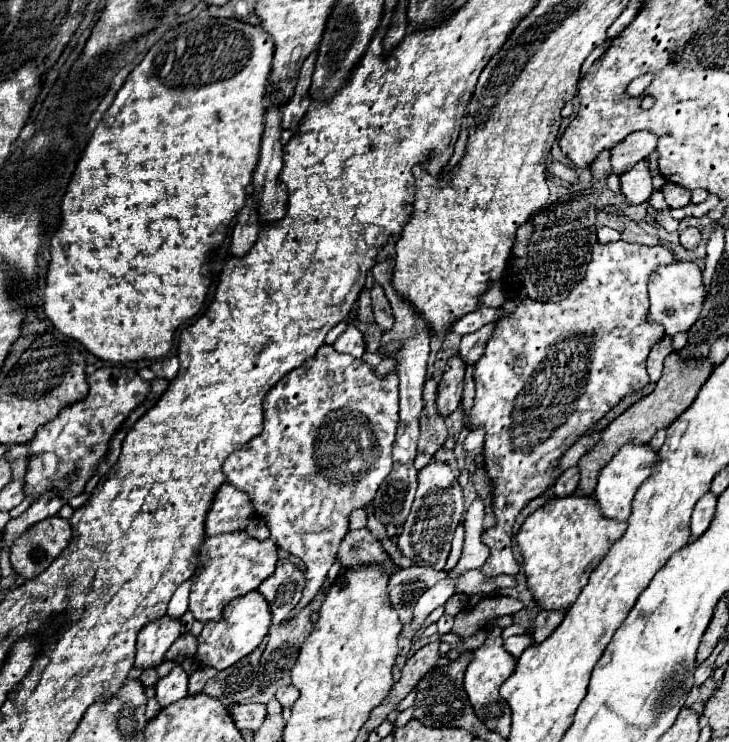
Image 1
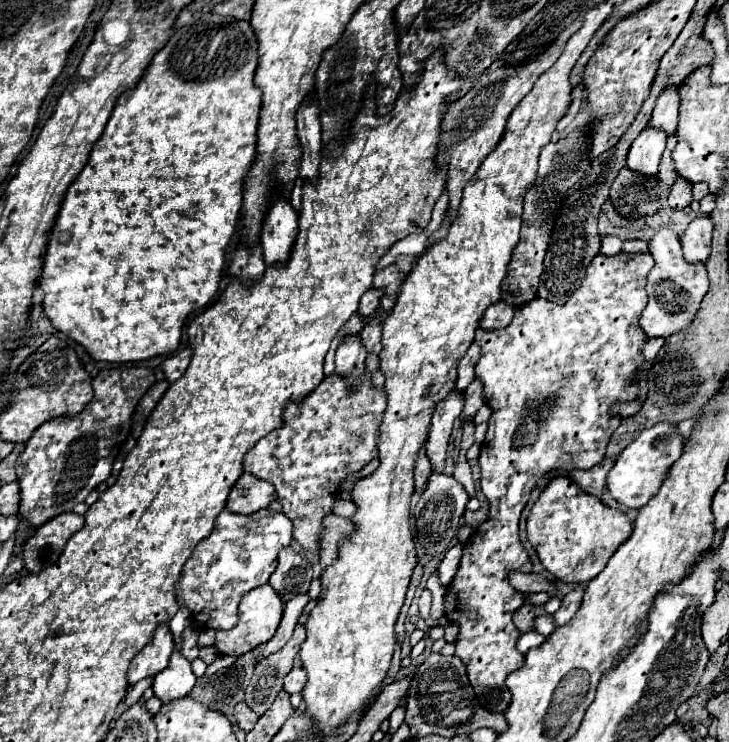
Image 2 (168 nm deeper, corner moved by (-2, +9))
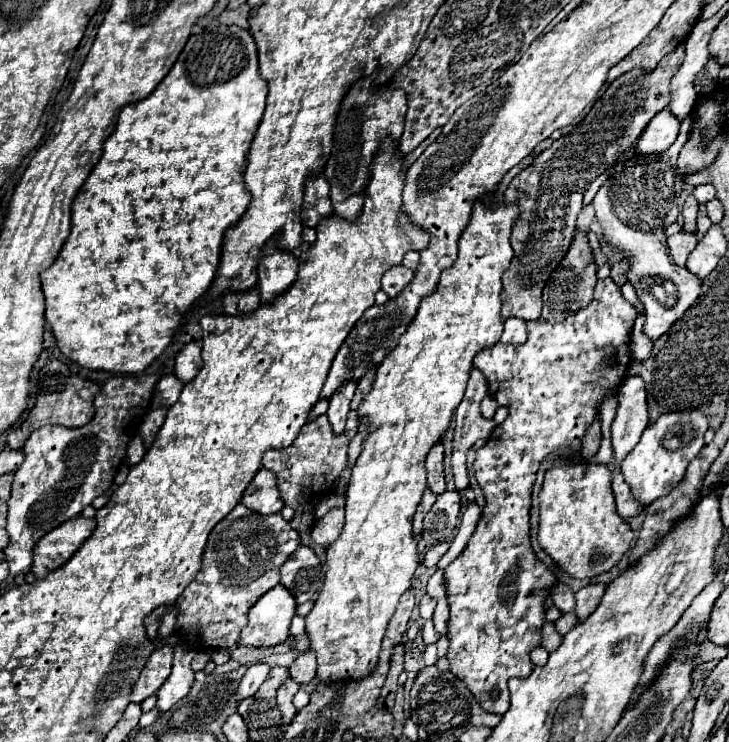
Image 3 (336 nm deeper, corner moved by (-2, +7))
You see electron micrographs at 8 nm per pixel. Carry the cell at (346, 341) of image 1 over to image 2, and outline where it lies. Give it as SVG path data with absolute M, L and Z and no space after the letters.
M351 335L347 343L341 343L335 353L335 373L341 377L351 377L357 365L363 365L361 359L367 357L365 347L361 345L359 335Z

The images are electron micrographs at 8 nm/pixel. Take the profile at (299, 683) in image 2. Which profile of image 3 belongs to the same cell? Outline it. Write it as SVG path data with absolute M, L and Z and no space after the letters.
M305 651L293 661L293 665L289 667L289 673L291 677L295 677L299 685L307 685L315 677L315 665L317 665L315 655L311 651Z

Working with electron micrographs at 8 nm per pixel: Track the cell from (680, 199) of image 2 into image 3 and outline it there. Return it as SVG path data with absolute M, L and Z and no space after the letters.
M689 195L689 197L685 199L685 203L683 203L683 211L681 211L681 213L683 213L683 219L685 219L685 225L683 225L685 231L693 231L693 229L695 229L697 207L699 207L699 203L695 201L693 195Z

